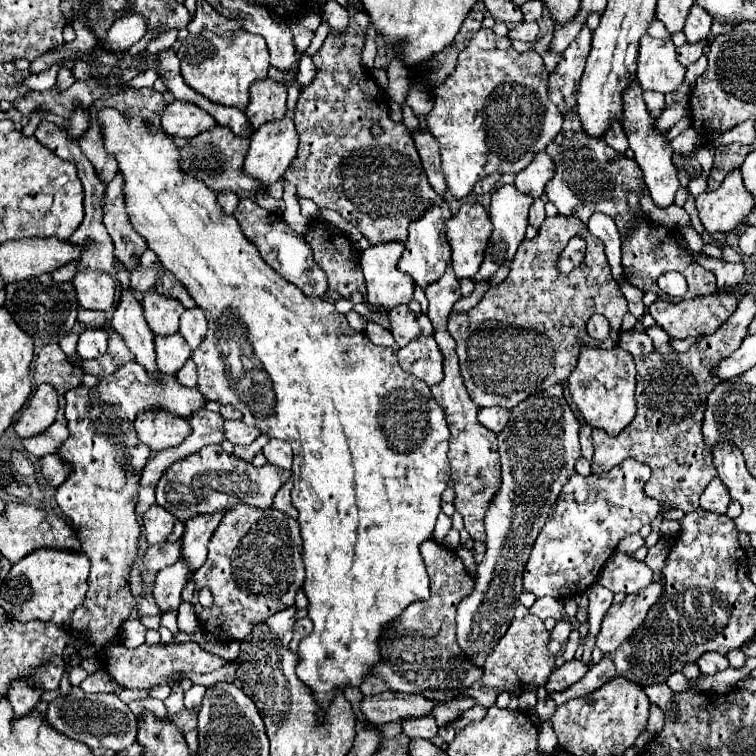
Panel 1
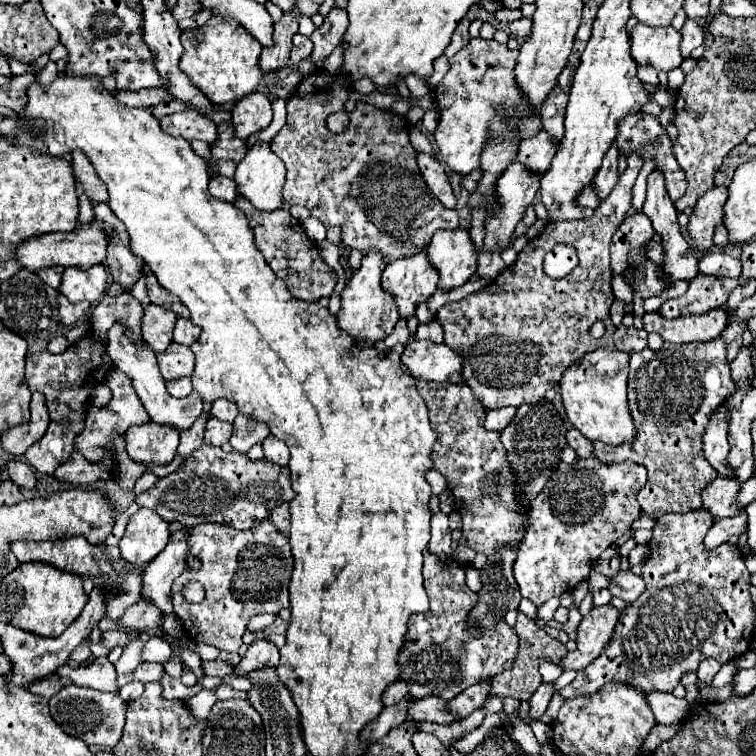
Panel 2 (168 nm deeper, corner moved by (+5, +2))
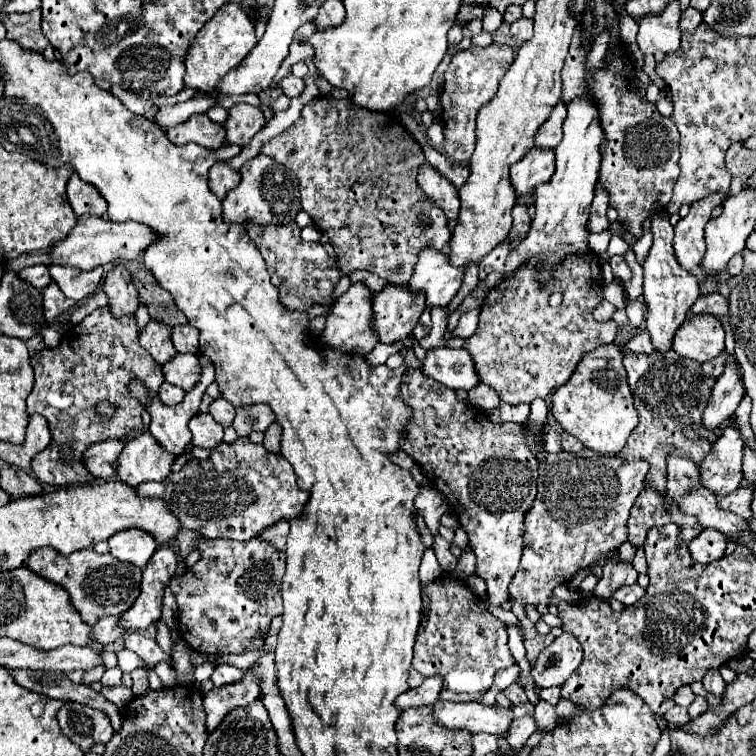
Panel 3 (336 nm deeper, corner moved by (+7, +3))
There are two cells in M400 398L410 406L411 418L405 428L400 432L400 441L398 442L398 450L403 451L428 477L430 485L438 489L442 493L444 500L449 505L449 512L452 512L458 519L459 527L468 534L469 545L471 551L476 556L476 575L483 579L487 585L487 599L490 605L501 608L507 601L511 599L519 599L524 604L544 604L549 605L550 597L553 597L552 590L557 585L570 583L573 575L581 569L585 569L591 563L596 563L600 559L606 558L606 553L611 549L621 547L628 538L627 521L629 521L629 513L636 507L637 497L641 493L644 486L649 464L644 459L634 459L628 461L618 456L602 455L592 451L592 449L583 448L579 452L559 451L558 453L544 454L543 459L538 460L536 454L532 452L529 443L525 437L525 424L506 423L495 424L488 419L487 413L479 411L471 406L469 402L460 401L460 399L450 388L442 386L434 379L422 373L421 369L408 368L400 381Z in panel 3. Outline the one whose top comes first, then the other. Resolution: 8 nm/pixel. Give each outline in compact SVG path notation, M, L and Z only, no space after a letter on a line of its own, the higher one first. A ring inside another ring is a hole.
M408 368L400 381L400 398L410 406L411 418L400 432L398 450L403 451L428 477L430 485L442 493L444 500L458 519L459 527L468 534L471 551L476 556L476 575L487 585L490 605L501 608L511 601L509 586L523 553L523 522L537 495L539 460L525 437L525 424L495 424L487 413L479 411L469 402L460 399L450 388L442 386L422 373L421 369Z
M587 448L579 452L561 450L544 454L539 460L537 495L523 522L523 553L509 586L510 598L519 599L524 604L536 606L542 603L548 606L550 597L553 597L552 590L557 585L570 583L576 572L600 559L604 560L611 549L621 547L628 538L629 513L636 507L648 470L649 464L644 459L628 461Z

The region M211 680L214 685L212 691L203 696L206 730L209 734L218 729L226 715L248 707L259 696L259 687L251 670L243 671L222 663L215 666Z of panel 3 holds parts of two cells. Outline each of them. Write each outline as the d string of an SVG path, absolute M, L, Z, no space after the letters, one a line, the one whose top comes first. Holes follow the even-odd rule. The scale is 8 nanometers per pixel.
M222 663L215 666L215 671L211 676L214 687L222 688L223 685L237 684L244 677L245 671L237 667Z
M251 670L245 671L244 677L237 684L213 687L212 691L203 696L207 732L214 733L226 715L233 710L248 707L258 696L259 687Z

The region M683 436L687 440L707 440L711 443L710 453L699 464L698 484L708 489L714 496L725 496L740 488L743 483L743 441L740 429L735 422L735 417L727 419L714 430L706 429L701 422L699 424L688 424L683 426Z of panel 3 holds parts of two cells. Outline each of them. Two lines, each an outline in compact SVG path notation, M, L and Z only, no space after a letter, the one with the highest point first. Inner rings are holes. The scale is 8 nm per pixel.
M734 416L727 417L727 419L714 430L706 429L705 425L701 422L699 422L699 424L688 424L683 426L683 436L686 436L687 440L707 440L713 444L721 437L727 427L732 427L734 424L736 424Z
M737 423L725 429L699 464L699 486L725 496L743 485L743 441Z

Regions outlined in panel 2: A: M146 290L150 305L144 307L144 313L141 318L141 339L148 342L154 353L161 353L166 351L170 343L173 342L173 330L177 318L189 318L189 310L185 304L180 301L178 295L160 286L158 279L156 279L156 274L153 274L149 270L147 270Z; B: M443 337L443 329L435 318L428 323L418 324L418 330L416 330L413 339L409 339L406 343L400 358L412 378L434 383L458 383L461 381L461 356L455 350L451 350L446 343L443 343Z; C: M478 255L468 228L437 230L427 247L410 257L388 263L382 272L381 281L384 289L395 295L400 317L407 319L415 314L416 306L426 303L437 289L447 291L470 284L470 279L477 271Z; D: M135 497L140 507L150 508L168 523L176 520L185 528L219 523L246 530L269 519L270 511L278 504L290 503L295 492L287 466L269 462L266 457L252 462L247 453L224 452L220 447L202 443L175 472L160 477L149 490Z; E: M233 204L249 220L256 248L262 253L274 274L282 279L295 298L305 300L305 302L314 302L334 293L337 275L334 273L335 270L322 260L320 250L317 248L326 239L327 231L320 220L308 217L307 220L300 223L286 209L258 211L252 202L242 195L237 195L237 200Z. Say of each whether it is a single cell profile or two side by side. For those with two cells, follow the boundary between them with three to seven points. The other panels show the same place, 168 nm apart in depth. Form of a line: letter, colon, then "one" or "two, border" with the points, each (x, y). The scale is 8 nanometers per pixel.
A: two, border (150, 303), (162, 305), (179, 316)
B: two, border (413, 339), (424, 338), (442, 343)
C: two, border (427, 247), (427, 258), (438, 273), (437, 285), (439, 288)
D: one
E: two, border (301, 223), (303, 231), (317, 245)

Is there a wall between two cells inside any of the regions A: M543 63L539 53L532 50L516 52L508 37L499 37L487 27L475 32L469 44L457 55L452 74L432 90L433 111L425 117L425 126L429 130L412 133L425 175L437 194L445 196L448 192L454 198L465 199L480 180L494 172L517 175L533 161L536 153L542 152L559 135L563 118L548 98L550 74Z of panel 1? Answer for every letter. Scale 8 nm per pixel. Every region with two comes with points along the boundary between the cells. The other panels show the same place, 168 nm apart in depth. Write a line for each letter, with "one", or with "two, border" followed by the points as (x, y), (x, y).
A: two, border (428, 130), (439, 147), (441, 173), (444, 176), (447, 191)

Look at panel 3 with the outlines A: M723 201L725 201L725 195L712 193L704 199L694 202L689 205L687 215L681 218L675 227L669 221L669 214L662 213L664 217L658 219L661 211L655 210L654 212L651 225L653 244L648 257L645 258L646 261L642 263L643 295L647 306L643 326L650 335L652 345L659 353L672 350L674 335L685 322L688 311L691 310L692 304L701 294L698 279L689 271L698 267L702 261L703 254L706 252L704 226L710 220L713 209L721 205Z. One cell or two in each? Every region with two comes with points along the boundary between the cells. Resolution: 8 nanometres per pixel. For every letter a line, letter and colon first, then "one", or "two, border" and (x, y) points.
A: two, border (674, 227), (672, 237), (673, 255), (675, 260), (688, 272)

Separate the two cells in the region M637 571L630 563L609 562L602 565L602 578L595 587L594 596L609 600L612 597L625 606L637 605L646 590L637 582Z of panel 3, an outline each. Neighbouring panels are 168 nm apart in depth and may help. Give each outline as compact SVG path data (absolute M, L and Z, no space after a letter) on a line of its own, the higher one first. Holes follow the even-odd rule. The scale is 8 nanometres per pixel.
M622 560L606 563L602 565L602 578L598 581L593 595L609 600L617 589L635 585L637 576L637 571L630 563L622 562Z
M637 582L635 585L623 586L621 589L617 589L612 593L612 597L625 606L632 606L637 605L645 594L646 590L640 587Z

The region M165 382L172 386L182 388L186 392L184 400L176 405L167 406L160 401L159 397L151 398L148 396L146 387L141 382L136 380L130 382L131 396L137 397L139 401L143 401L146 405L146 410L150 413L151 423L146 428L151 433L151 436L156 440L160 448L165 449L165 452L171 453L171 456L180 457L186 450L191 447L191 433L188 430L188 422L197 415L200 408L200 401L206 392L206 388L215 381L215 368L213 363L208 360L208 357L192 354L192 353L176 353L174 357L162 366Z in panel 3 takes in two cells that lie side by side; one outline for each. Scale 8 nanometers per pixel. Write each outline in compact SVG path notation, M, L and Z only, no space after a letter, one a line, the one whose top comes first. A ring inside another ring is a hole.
M176 353L174 357L162 366L165 382L172 386L190 392L197 386L203 368L199 363L199 356L192 353Z
M198 356L201 368L203 368L199 383L197 383L197 386L194 386L190 392L186 392L184 400L176 405L164 405L157 396L151 398L148 396L146 387L144 387L144 384L141 382L134 380L130 382L129 386L131 396L137 397L139 401L143 401L143 404L146 405L146 410L152 416L152 422L146 430L154 437L157 445L160 445L160 448L165 449L165 452L171 453L171 456L174 456L174 458L180 457L191 447L191 433L190 430L188 430L188 422L190 422L190 419L194 417L194 415L198 414L200 401L202 401L202 396L206 392L206 388L215 381L215 368L213 363L208 360L208 357L206 356Z

